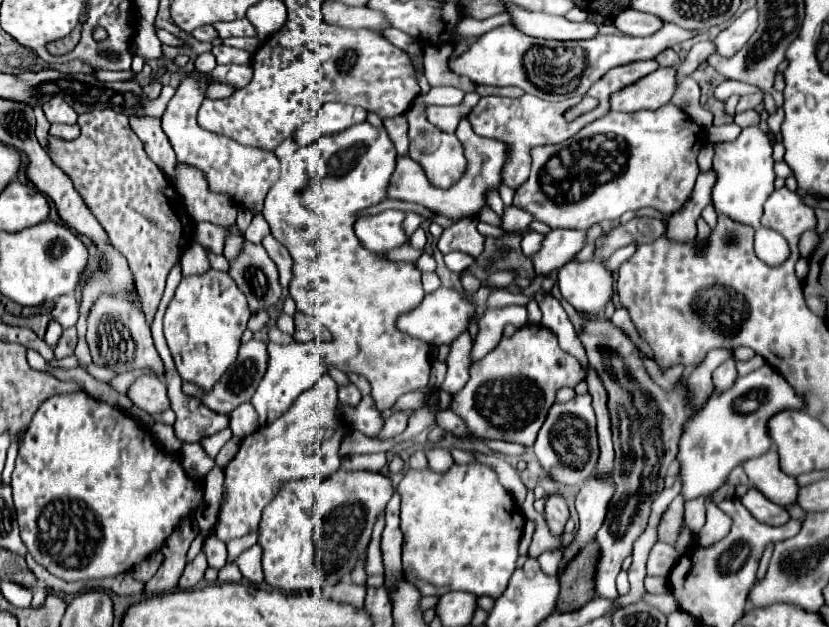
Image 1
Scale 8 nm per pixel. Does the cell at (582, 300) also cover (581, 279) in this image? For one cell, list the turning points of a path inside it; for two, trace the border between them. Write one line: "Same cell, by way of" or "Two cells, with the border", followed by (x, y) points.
Same cell, by way of (582, 290)

